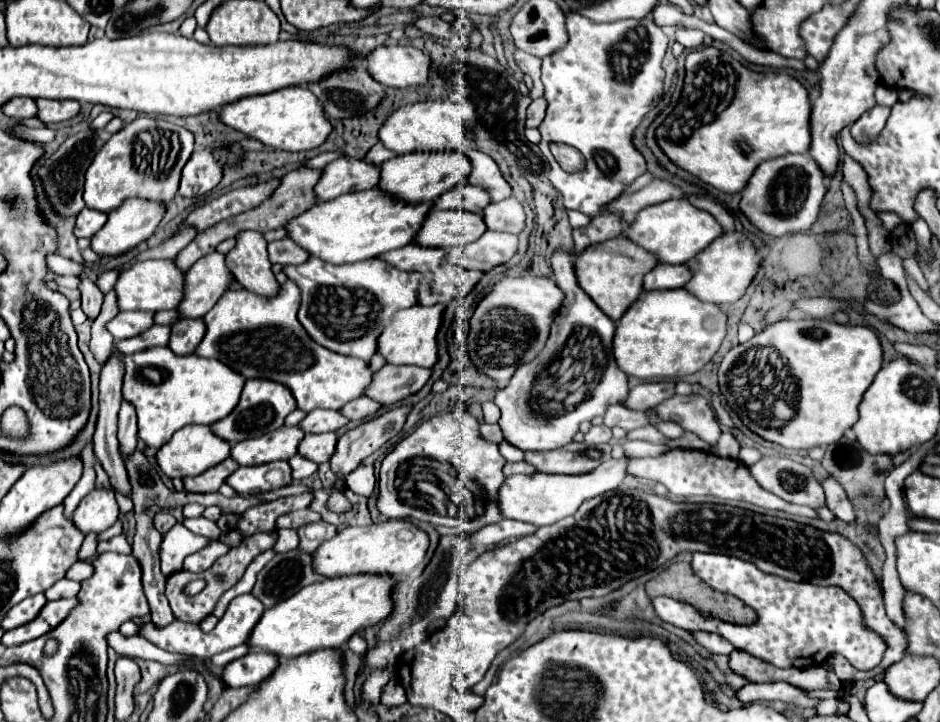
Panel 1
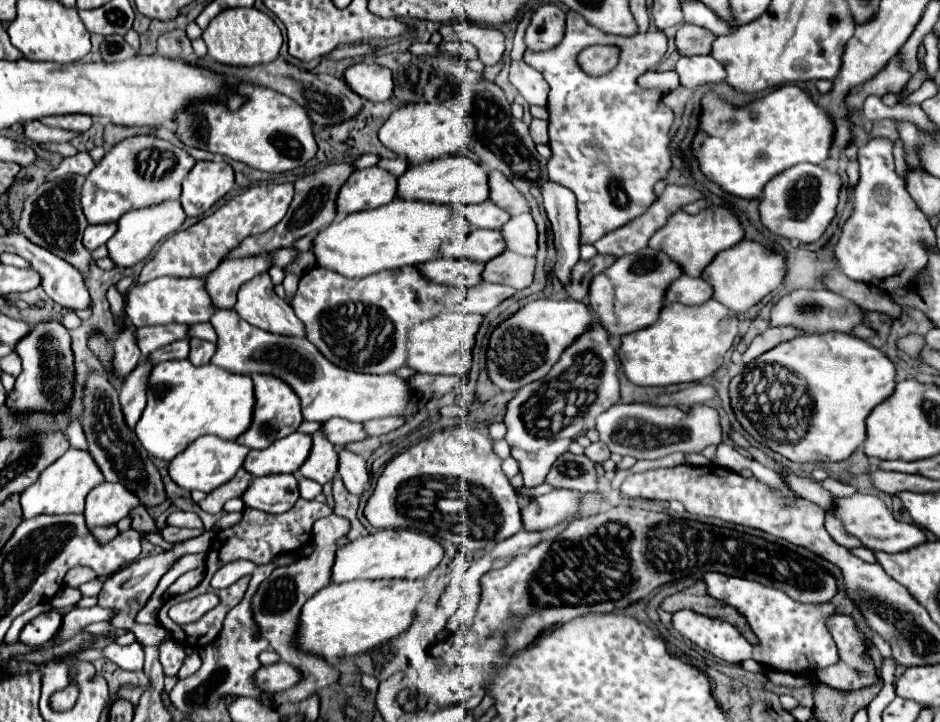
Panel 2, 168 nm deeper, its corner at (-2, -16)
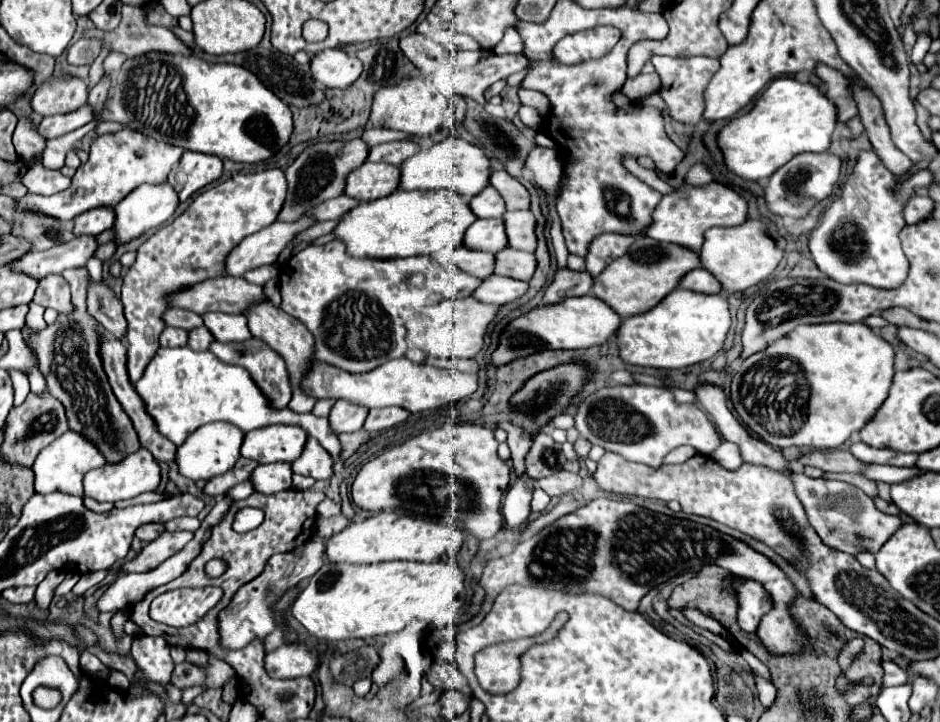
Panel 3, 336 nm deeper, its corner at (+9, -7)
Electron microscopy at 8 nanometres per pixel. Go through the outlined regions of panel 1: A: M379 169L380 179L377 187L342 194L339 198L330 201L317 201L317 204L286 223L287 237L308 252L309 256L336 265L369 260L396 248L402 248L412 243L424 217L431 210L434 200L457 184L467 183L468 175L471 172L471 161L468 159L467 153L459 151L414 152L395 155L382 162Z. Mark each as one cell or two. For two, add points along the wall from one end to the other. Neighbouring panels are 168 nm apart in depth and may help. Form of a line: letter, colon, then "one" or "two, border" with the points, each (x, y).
A: two, border (377, 186), (381, 191), (399, 201), (410, 204), (427, 201), (431, 204)

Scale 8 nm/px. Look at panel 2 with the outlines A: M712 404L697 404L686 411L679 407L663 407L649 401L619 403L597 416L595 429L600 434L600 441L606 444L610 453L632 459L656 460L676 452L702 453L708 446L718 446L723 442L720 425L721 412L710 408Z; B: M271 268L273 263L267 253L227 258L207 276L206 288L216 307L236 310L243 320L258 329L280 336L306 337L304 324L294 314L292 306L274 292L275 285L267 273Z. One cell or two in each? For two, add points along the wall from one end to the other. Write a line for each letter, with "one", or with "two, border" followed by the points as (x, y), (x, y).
A: one
B: two, border (266, 273), (251, 278), (236, 292), (236, 301), (233, 308)

